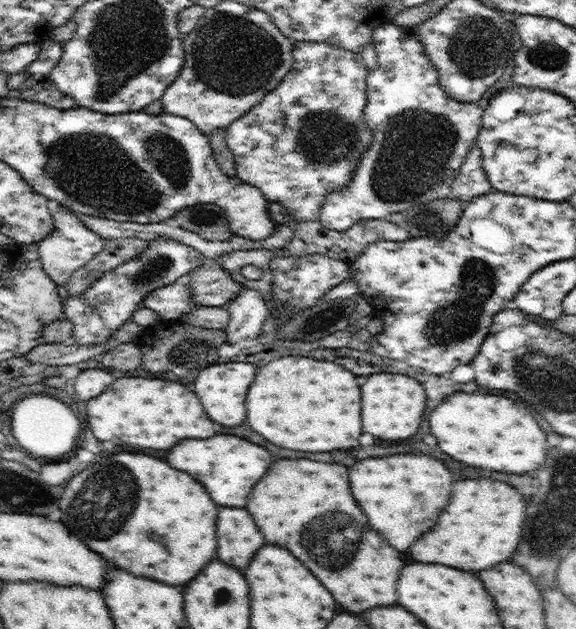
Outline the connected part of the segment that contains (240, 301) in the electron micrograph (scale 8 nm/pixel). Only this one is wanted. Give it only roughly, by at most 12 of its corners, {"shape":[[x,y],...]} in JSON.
{"shape":[[247,286],[228,303],[231,344],[258,337],[273,315]]}

